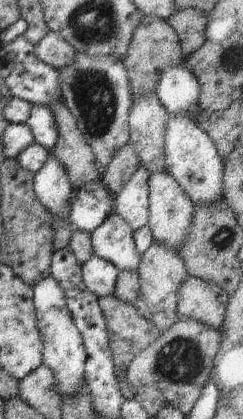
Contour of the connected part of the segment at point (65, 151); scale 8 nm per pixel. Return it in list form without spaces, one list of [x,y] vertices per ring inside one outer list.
[[[54,102],[51,111],[58,131],[51,151],[64,167],[70,186],[78,192],[86,183],[100,179],[102,173],[97,169],[93,150],[77,129],[77,122],[64,102]]]

